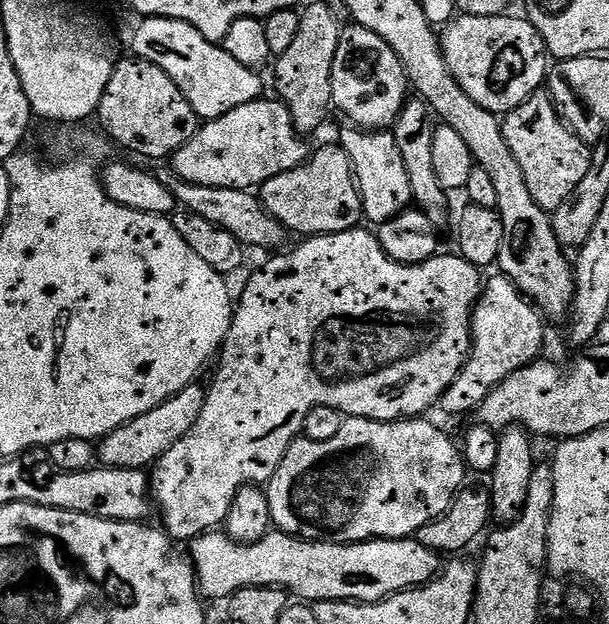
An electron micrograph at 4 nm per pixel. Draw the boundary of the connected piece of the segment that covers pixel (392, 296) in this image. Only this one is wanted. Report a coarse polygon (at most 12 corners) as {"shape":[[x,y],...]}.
{"shape":[[367,227],[244,284],[150,472],[173,541],[267,485],[314,406],[420,418],[482,272]]}

